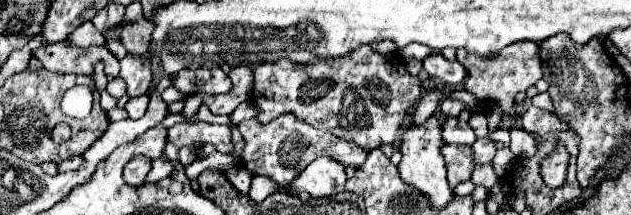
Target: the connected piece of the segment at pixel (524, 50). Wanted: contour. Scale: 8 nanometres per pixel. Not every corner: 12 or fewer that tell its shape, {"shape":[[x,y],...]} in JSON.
{"shape":[[535,41],[493,59],[457,51],[465,89],[481,107],[499,105],[511,131],[515,95],[543,77]]}

